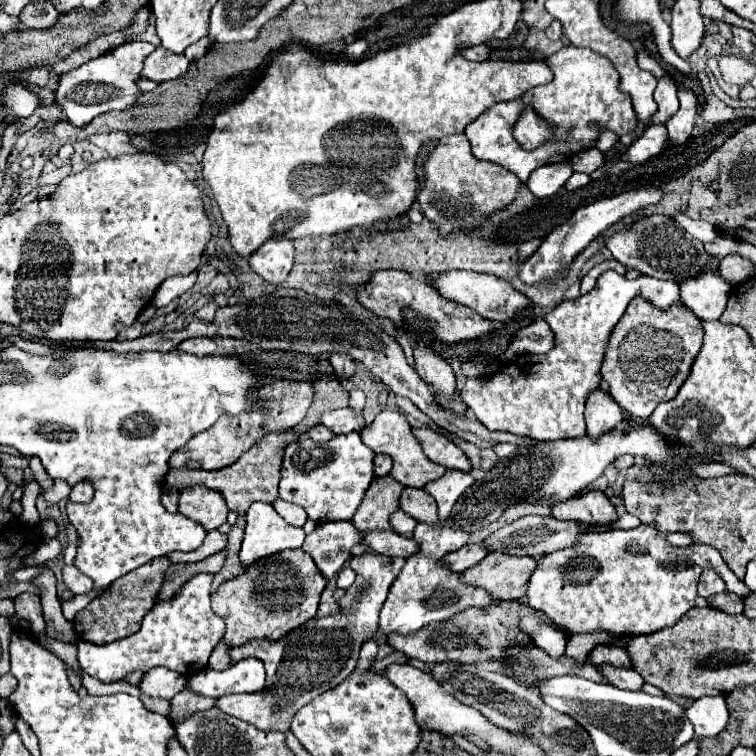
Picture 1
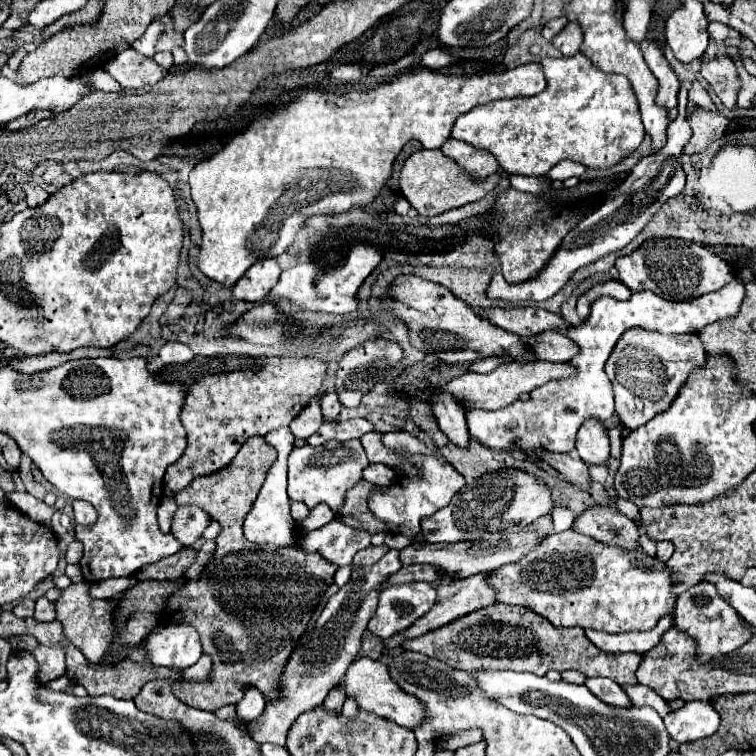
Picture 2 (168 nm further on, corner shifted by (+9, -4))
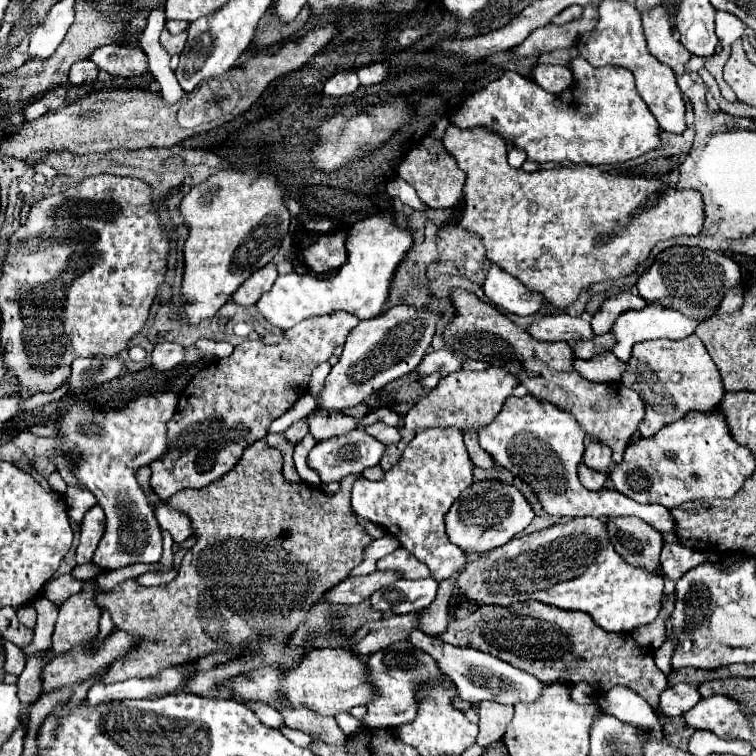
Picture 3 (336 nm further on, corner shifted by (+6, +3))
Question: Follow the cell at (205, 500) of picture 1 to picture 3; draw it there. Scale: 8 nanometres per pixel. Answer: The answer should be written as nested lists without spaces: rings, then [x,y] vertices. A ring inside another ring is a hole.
[[[159,506],[155,510],[155,518],[159,522],[159,528],[169,532],[175,542],[183,542],[191,536],[191,522],[187,522],[187,516],[179,514],[179,510],[171,510],[169,506]]]

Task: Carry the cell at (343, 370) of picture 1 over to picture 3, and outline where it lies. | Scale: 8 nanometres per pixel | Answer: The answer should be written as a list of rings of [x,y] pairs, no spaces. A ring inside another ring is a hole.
[[[343,412],[339,414],[311,414],[307,418],[309,432],[317,442],[325,442],[335,436],[343,436],[351,430],[357,428],[357,420],[351,416],[345,416]]]

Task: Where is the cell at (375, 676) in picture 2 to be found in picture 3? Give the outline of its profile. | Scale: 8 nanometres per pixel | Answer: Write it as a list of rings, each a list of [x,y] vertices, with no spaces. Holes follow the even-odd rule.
[[[309,648],[303,658],[293,668],[281,668],[269,664],[247,674],[239,674],[233,680],[223,682],[231,692],[231,700],[241,704],[263,702],[279,710],[283,706],[299,708],[305,706],[321,716],[335,716],[337,712],[349,712],[353,706],[363,706],[367,702],[367,682],[363,682],[363,658],[355,658],[343,648]]]

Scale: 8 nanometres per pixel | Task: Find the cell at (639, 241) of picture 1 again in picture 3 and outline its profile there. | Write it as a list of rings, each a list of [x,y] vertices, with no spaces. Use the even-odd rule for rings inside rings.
[[[673,246],[661,252],[653,266],[643,276],[639,276],[637,282],[639,296],[647,304],[661,304],[697,320],[709,318],[721,306],[723,296],[733,288],[741,288],[741,270],[737,262],[717,252],[703,252],[699,248],[687,246]]]

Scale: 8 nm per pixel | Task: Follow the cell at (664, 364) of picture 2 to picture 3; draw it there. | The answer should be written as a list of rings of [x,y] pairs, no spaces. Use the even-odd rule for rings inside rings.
[[[695,334],[683,340],[661,338],[635,344],[621,382],[635,390],[645,404],[645,418],[639,426],[643,438],[653,438],[663,426],[681,420],[689,412],[711,412],[725,394],[719,370]]]

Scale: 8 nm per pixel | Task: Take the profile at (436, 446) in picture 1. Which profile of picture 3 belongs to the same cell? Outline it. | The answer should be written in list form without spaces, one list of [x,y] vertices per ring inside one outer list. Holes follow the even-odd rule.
[[[375,422],[375,424],[369,424],[369,426],[363,426],[363,430],[365,430],[369,436],[379,438],[379,442],[395,444],[395,442],[401,440],[399,430],[395,430],[393,426],[387,426],[387,424],[383,424],[383,422]]]

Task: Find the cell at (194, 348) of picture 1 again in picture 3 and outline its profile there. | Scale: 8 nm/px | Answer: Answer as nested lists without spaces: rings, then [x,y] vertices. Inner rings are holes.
[[[163,342],[163,344],[155,346],[155,350],[151,354],[151,366],[157,372],[173,370],[177,364],[183,362],[183,356],[185,356],[185,350],[179,344],[175,344],[175,342]]]

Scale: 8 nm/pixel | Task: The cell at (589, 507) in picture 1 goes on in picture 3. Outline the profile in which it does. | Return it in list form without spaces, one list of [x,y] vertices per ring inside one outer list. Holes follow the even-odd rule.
[[[609,518],[607,530],[613,548],[623,556],[623,560],[631,566],[645,568],[649,572],[657,572],[659,554],[663,548],[663,536],[647,526],[647,522],[639,518]]]

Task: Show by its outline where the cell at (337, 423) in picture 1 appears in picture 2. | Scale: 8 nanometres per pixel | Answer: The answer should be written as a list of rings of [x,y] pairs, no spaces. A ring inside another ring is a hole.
[[[362,417],[346,419],[346,421],[334,421],[334,423],[324,421],[322,427],[312,437],[308,437],[308,445],[314,445],[314,447],[324,445],[328,439],[340,439],[340,441],[360,439],[364,433],[368,433],[372,429],[374,427]]]

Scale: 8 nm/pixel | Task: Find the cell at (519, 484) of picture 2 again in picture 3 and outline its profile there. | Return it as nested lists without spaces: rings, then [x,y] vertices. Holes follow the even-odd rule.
[[[483,480],[475,482],[459,496],[459,500],[449,510],[445,524],[447,524],[447,536],[455,546],[459,546],[467,554],[473,552],[483,554],[515,538],[531,524],[533,518],[535,518],[533,508],[527,504],[523,494],[515,486],[497,480]]]

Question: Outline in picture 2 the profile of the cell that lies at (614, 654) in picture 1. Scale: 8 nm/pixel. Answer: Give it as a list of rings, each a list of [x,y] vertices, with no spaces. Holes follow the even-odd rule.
[[[494,603],[490,607],[478,609],[476,613],[468,613],[466,617],[458,617],[456,621],[432,629],[422,637],[408,639],[402,643],[406,651],[418,651],[428,657],[440,659],[450,667],[458,667],[462,671],[528,671],[534,675],[544,675],[548,669],[566,671],[576,669],[586,677],[608,677],[620,685],[638,683],[636,669],[640,665],[638,653],[600,653],[588,637],[584,629],[572,627],[554,627],[552,623],[530,609],[514,607],[506,603]]]

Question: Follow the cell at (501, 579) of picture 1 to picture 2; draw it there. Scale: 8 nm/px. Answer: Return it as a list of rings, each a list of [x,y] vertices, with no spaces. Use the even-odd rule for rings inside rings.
[[[476,573],[476,575],[470,575],[466,579],[452,579],[452,577],[442,579],[440,585],[438,585],[436,605],[424,617],[420,617],[420,621],[416,621],[416,625],[412,625],[412,629],[408,629],[408,633],[400,633],[400,637],[392,637],[392,641],[386,641],[384,645],[396,647],[396,645],[400,645],[406,639],[420,637],[420,635],[428,633],[430,629],[438,629],[438,627],[448,625],[450,621],[454,621],[458,617],[464,617],[464,615],[468,615],[472,611],[478,611],[478,609],[488,607],[488,605],[494,605],[496,603],[496,589],[488,583],[488,577],[490,577],[490,573]]]

